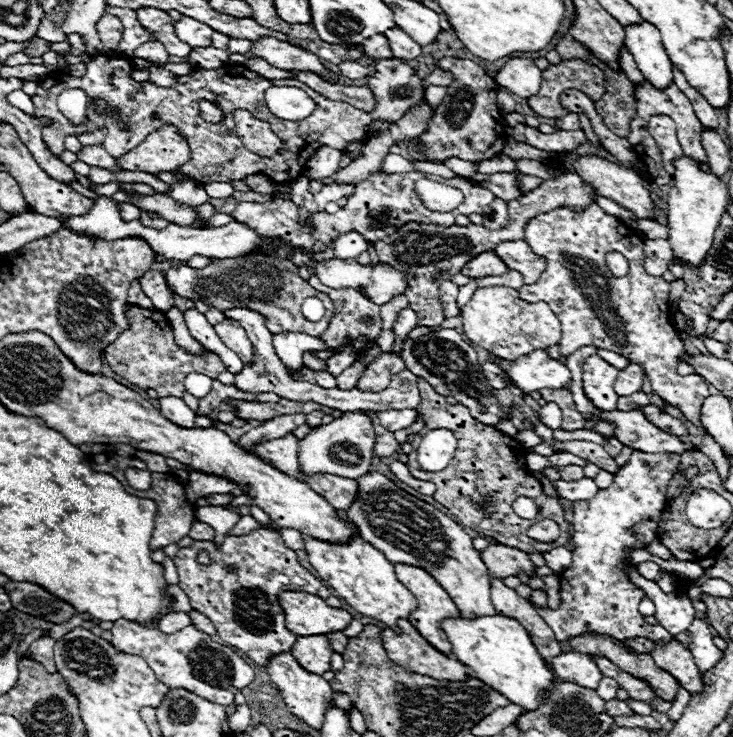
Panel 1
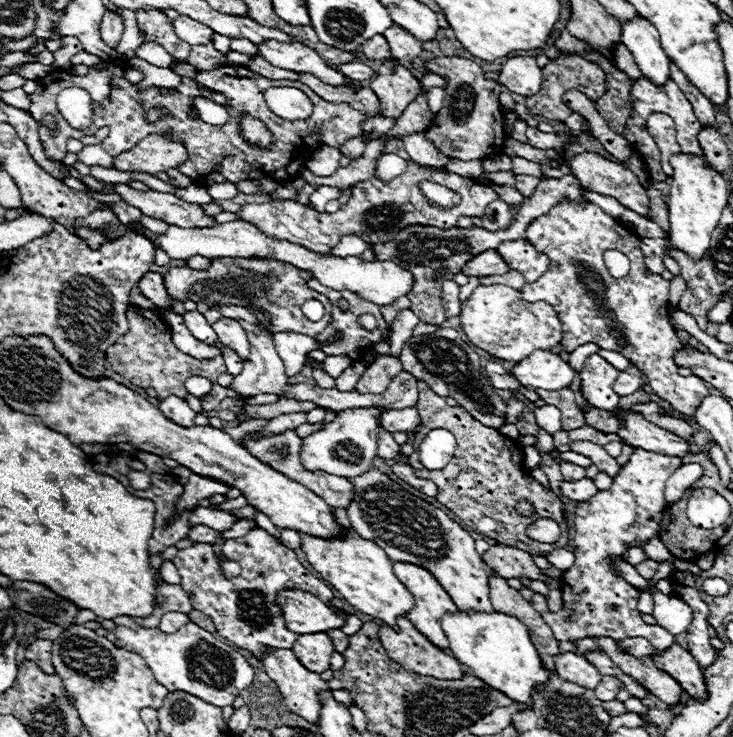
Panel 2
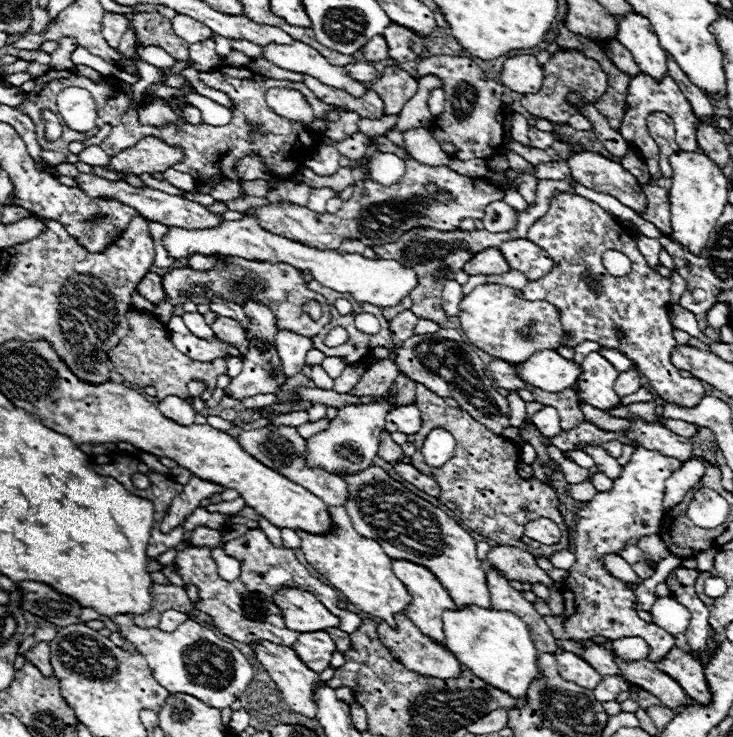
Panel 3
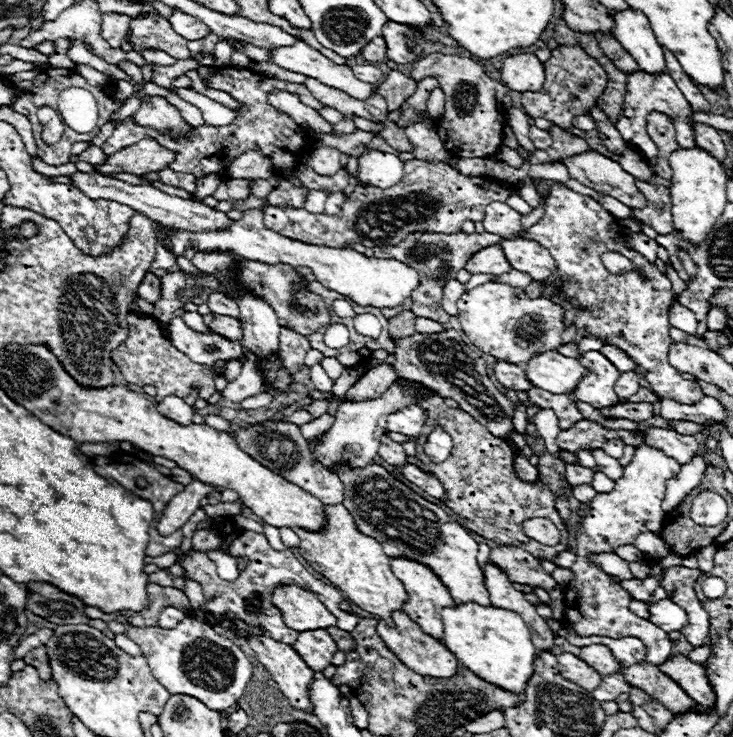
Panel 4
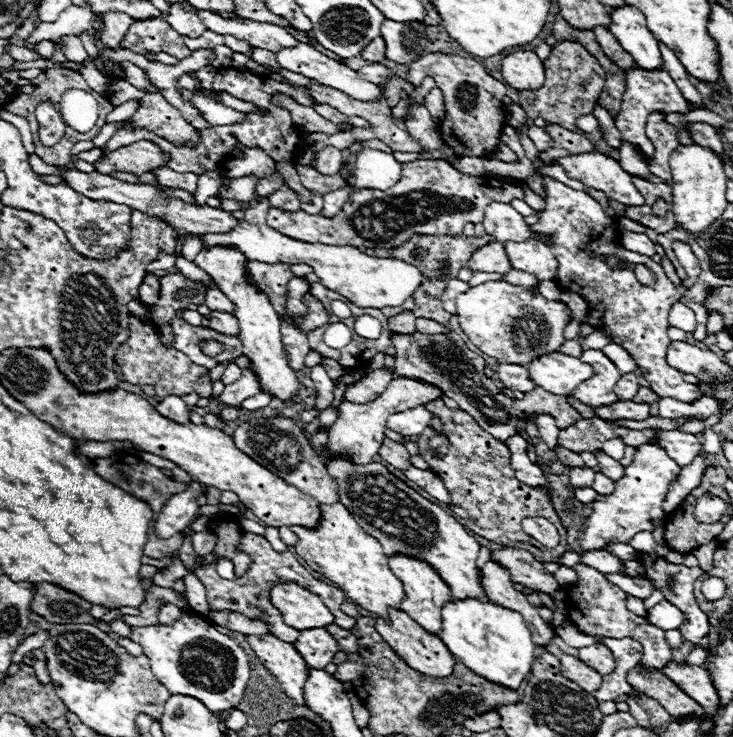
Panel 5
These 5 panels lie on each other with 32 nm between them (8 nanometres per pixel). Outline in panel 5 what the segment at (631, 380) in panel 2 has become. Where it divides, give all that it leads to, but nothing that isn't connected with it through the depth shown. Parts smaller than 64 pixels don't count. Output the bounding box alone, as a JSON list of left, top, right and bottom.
[616,372,640,400]

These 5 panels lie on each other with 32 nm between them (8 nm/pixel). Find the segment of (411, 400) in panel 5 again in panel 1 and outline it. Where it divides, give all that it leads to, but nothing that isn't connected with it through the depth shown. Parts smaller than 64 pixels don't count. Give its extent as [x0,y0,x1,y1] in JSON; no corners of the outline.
[298,412,374,478]

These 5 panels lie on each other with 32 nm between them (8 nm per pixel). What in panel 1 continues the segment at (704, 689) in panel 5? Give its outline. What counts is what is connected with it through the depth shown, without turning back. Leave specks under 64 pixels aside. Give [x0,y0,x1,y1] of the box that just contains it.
[652,638,702,694]

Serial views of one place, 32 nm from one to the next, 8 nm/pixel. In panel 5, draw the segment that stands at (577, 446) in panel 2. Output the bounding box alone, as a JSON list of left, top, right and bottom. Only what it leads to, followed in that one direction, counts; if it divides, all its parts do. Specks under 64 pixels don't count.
[594,450,624,482]

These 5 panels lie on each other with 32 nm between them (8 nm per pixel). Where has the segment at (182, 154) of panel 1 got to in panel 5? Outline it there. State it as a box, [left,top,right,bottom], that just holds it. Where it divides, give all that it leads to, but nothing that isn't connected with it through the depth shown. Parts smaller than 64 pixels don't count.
[94,140,170,176]

